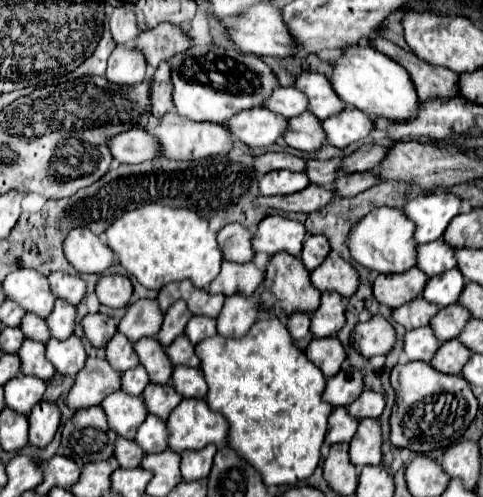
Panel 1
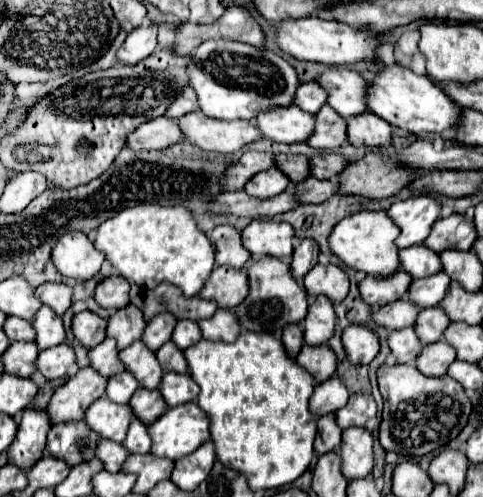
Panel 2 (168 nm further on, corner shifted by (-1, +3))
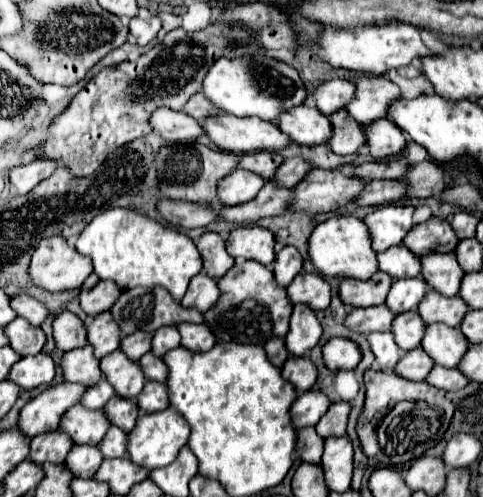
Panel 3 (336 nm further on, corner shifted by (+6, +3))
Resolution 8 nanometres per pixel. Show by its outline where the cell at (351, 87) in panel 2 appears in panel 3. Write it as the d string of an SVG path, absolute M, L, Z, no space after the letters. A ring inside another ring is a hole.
M384 75L360 77L356 81L356 97L348 103L346 111L360 123L374 123L376 119L388 117L388 107L398 97L402 97L400 87Z

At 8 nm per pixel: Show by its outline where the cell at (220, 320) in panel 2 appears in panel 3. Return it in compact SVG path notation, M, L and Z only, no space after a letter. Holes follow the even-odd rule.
M180 323L176 325L178 333L182 337L180 345L188 351L196 351L196 353L206 353L214 343L214 335L212 331L202 323L202 325L192 325L192 323Z

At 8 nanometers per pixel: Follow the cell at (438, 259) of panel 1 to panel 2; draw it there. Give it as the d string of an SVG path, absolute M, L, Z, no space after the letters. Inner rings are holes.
M415 245L399 251L401 269L407 271L413 279L429 277L443 271L443 263L437 251L431 251L427 245Z

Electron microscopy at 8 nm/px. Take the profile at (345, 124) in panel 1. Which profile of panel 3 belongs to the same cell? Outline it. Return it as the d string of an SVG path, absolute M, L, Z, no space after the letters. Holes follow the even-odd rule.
M378 119L370 125L364 125L364 133L368 139L368 153L374 159L398 155L408 145L404 133L396 129L396 123L392 123L390 119Z

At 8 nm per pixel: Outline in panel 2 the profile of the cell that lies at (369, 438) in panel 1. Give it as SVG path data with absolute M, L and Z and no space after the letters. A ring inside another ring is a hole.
M349 427L341 441L341 469L353 481L371 475L373 471L373 433L365 427Z

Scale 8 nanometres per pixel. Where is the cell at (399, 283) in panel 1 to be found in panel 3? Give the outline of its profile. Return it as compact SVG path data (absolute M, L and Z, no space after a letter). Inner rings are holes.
M376 271L368 281L360 279L342 279L338 287L338 295L342 303L350 307L370 307L384 303L388 289L392 285L392 277L384 275L382 271Z

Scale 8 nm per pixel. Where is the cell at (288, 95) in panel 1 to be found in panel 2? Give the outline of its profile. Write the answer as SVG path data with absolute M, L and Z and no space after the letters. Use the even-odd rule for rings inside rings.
M309 81L309 83L301 83L295 91L295 99L293 105L297 105L299 109L307 111L307 113L317 113L321 109L321 105L325 103L327 93L319 87L319 83Z

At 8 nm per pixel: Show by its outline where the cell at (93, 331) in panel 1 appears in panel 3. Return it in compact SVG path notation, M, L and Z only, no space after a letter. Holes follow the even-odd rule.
M62 311L52 321L52 335L54 335L54 343L60 351L72 351L72 349L84 347L88 343L84 323L70 311Z

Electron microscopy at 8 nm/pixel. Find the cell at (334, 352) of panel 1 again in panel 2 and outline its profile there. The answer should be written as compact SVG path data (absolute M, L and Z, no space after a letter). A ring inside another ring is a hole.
M305 345L301 349L301 353L297 355L297 363L307 369L317 383L329 379L335 375L335 367L337 367L337 359L335 359L335 351L329 345L319 345L319 347L311 347Z

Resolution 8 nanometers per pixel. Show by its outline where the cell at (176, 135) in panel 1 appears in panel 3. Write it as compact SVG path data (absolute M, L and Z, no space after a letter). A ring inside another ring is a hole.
M228 113L208 117L202 123L206 135L224 151L242 155L252 151L278 151L292 145L274 121L256 117L234 117Z

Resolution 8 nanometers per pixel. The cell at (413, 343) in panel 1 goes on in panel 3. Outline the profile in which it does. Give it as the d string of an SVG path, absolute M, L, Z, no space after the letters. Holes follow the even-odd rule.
M370 333L366 339L368 339L370 349L372 349L375 357L371 368L373 370L392 372L394 365L402 357L402 351L394 343L392 335L390 333Z

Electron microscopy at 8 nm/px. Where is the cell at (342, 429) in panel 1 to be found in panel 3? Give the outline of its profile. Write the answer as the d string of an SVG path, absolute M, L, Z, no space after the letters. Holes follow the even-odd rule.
M304 427L296 433L296 451L304 463L320 463L324 451L324 439L316 435L314 427Z

